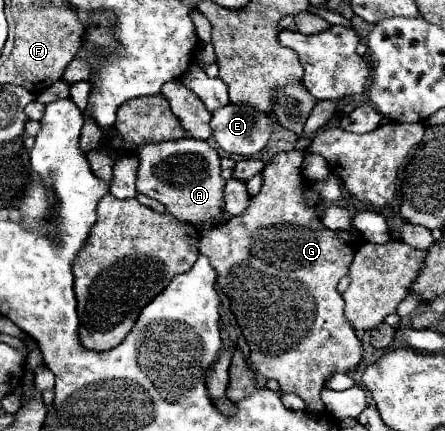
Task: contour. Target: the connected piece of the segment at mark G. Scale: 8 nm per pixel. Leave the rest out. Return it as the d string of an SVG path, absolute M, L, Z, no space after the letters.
M291 150L291 152L279 152L277 156L273 156L269 160L269 164L263 168L263 188L259 190L257 196L251 196L251 204L247 206L247 212L239 214L239 216L233 216L229 218L227 222L223 222L221 226L217 226L215 230L209 230L205 234L201 234L201 240L199 240L199 252L205 254L209 260L211 260L211 266L217 270L217 282L221 286L221 290L229 296L231 300L231 310L237 318L237 324L243 328L243 336L251 348L251 366L257 374L265 376L267 380L277 380L279 382L279 388L281 392L291 392L291 394L297 394L301 400L305 400L307 404L307 410L309 412L325 412L326 408L321 400L321 390L327 382L327 378L335 372L349 372L353 368L357 368L357 364L361 362L363 358L363 344L361 340L357 340L355 336L355 330L349 326L347 318L343 316L343 298L341 294L337 292L337 284L339 280L347 274L349 270L349 264L353 262L353 256L355 256L355 250L359 250L363 246L363 236L357 234L357 232L341 232L341 230L329 230L323 226L321 218L319 218L319 212L307 204L303 204L303 190L301 190L301 184L303 184L303 176L301 176L301 162L303 162L303 152L299 150Z

